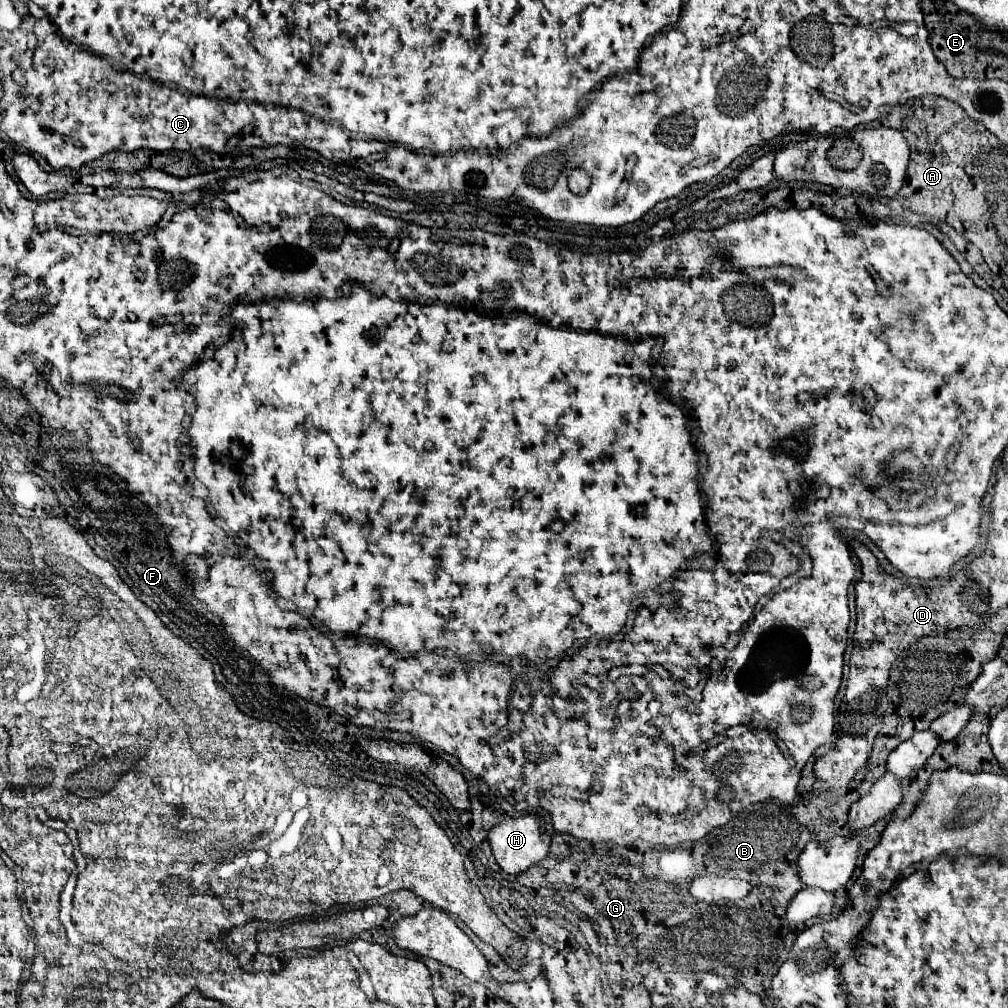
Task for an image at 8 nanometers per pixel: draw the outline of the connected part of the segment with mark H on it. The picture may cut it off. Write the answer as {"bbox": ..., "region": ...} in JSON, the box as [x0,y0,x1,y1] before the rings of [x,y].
{"bbox":[488,814,550,874],"region":[[[526,814],[526,816],[504,820],[504,822],[496,824],[490,830],[488,840],[490,840],[490,846],[492,846],[492,852],[494,852],[498,866],[508,874],[520,874],[520,872],[528,870],[530,866],[544,860],[548,856],[548,850],[550,850],[550,836],[544,830],[542,818],[536,814]]]}

